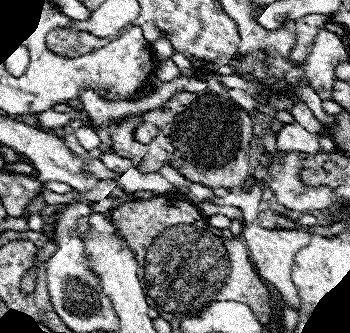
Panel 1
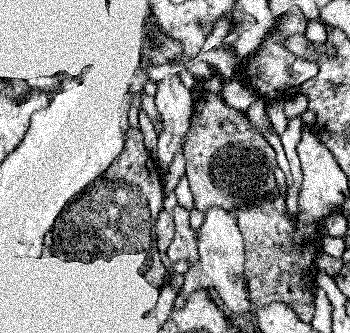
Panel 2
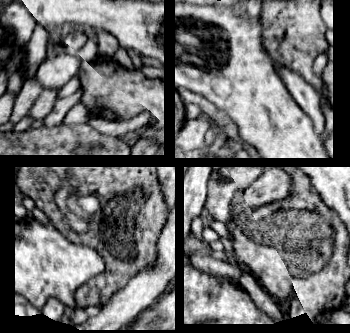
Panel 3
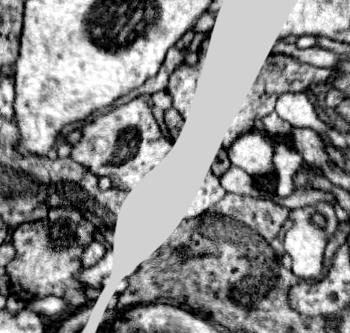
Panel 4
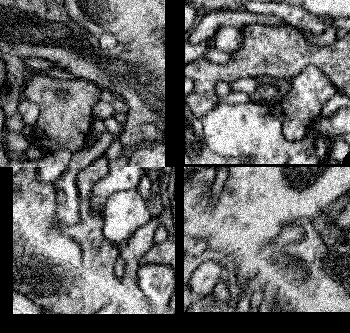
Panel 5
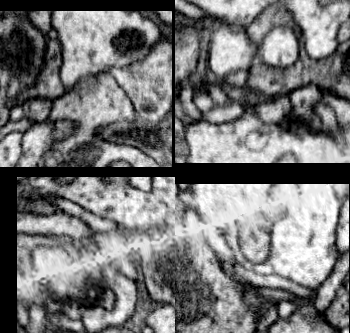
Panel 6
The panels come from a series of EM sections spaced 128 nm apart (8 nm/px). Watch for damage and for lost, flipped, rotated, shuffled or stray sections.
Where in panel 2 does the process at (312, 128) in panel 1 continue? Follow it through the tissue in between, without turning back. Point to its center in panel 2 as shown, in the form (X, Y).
(324, 184)

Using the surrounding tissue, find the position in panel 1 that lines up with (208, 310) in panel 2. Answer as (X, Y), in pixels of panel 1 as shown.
(288, 235)

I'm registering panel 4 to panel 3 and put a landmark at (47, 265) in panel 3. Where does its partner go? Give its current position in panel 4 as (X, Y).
(343, 304)

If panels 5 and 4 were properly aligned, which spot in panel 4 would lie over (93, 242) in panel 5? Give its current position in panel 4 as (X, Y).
(309, 291)

